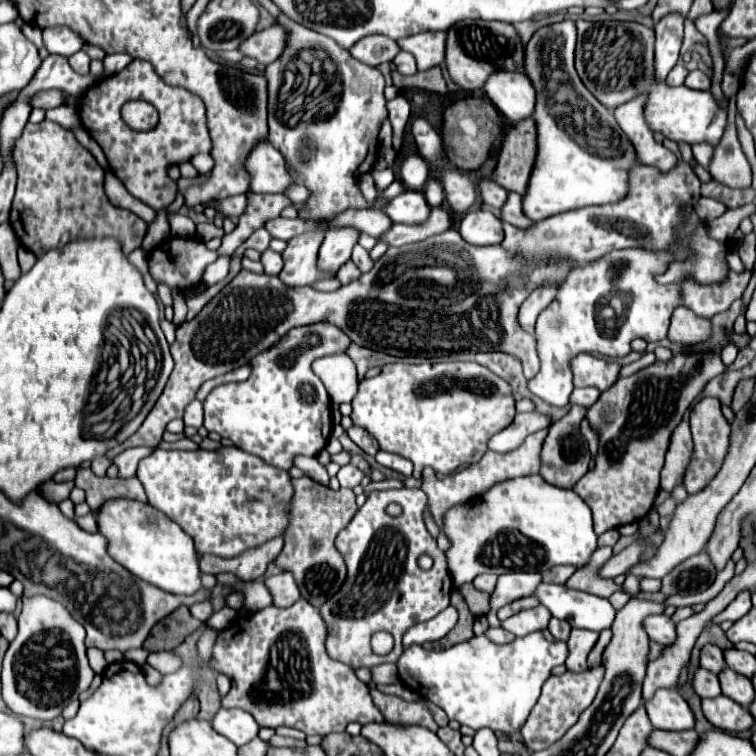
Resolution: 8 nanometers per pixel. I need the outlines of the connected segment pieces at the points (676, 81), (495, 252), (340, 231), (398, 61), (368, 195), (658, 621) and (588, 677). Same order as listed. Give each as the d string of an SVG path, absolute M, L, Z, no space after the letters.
M675 65L675 67L671 69L671 73L667 75L667 83L669 83L669 85L683 85L685 77L687 77L687 69L685 69L683 65Z
M449 229L445 233L439 233L419 243L411 243L405 247L389 247L389 251L373 265L369 273L363 273L357 281L351 281L349 285L343 285L341 289L333 293L323 293L309 285L287 287L283 285L279 277L271 277L265 273L257 275L257 273L241 269L235 275L235 279L231 279L199 311L195 319L185 321L177 327L177 341L171 345L175 369L165 385L163 397L159 397L159 405L151 409L139 433L123 441L123 445L117 445L115 449L111 449L107 457L113 459L115 455L119 455L123 449L129 449L129 447L139 447L139 445L157 447L167 423L171 419L183 417L185 407L195 399L197 389L207 379L225 375L227 371L247 365L251 357L275 345L289 329L299 327L299 325L319 323L319 321L335 323L353 339L353 343L361 347L395 355L395 357L445 357L445 355L455 355L455 353L489 353L489 351L507 353L521 361L525 377L531 379L539 371L539 359L535 353L535 341L531 333L525 331L517 321L519 307L537 285L545 281L563 283L571 267L573 265L567 261L551 263L545 267L519 265L519 261L515 261L501 245L475 247L463 241L455 229Z
M355 227L329 229L319 249L319 269L337 271L347 259L351 259L351 249L359 241L359 235L361 233Z
M399 51L399 53L395 55L393 63L395 63L397 71L399 71L399 73L403 73L403 75L413 75L413 73L417 73L415 57L413 57L411 53L407 53L407 51Z
M367 172L359 177L359 188L362 194L369 203L374 203L377 197L377 189L373 177L370 172Z
M665 615L647 617L643 629L647 629L651 641L659 641L661 645L671 645L671 641L675 641L675 623Z
M603 667L587 669L583 673L567 671L559 677L549 677L543 685L539 701L535 703L527 723L523 727L523 737L525 737L527 747L531 751L541 751L541 749L547 749L549 745L553 745L555 741L559 741L559 737L563 737L563 733L567 733L567 729L571 729L577 723L579 715L591 705L601 679L603 679Z

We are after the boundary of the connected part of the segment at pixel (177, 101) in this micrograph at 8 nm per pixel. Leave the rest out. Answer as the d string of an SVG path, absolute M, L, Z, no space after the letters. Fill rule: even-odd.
M135 59L123 71L91 85L77 103L77 113L83 127L103 149L109 167L131 195L141 199L155 211L161 211L176 198L177 183L168 176L169 166L191 161L197 153L211 151L211 139L205 125L203 101L187 89L169 87L159 79L147 61ZM131 99L149 101L159 111L159 123L151 131L133 131L121 119L121 107Z

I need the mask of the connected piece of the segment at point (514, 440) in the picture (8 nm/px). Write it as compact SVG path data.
M531 411L531 413L517 413L515 421L495 433L491 439L489 439L489 449L495 451L495 453L507 453L507 451L513 451L517 449L531 433L535 431L541 431L541 429L549 429L551 427L551 417L549 415L543 415L543 413L537 413L537 411Z

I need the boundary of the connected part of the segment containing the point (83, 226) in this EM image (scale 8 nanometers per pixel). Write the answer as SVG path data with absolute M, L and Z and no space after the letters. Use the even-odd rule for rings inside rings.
M41 121L39 125L27 123L21 137L15 141L11 149L11 157L17 169L17 191L13 197L13 209L9 215L9 223L19 239L19 243L33 251L37 257L43 257L45 251L55 249L59 245L67 245L67 241L79 237L115 237L121 243L125 255L141 245L141 219L137 215L129 215L127 209L115 207L105 191L105 171L97 165L95 157L75 139L75 135L63 129L59 123Z

